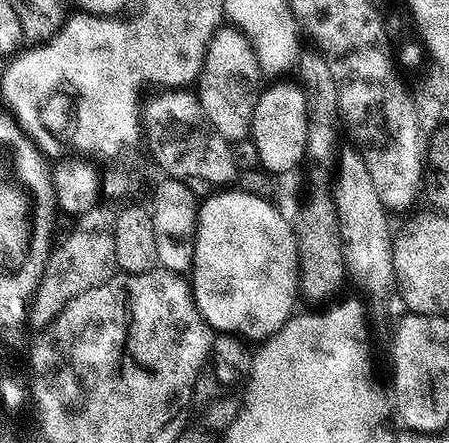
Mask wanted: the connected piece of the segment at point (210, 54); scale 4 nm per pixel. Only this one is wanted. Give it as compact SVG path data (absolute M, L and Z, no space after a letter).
M234 26L218 28L205 51L205 61L195 91L205 117L219 134L223 134L225 140L232 142L250 139L257 97L263 88L261 80L263 73L259 58L245 33Z

